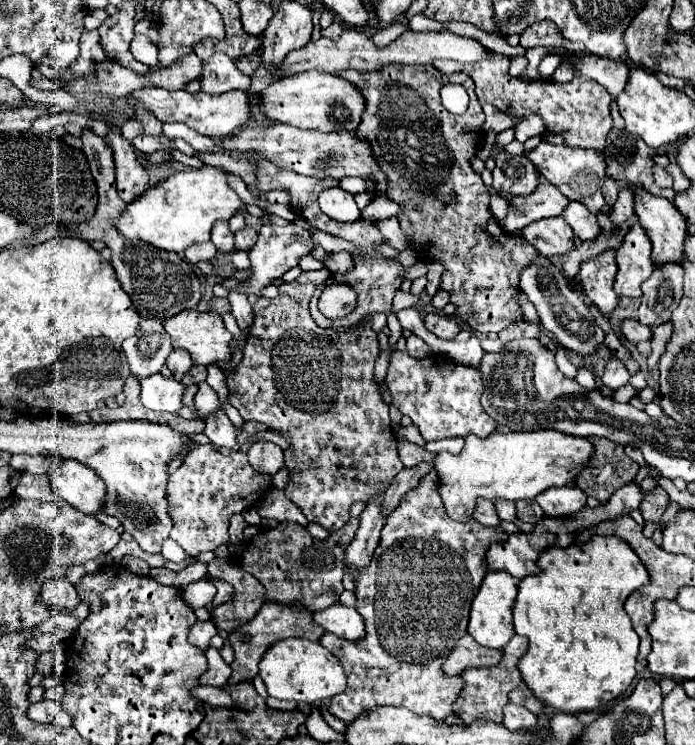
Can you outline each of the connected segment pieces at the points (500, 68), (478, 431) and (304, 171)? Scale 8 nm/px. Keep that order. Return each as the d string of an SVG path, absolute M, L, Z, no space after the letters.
M493 53L493 57L487 57L487 59L475 61L475 63L435 59L433 67L445 75L451 75L455 71L465 71L475 81L475 93L481 103L491 103L501 113L507 113L517 119L523 119L529 115L539 115L543 119L547 131L555 133L555 135L563 135L565 143L569 147L585 147L585 149L603 151L607 133L613 127L613 119L609 113L609 105L611 105L613 97L607 93L607 89L599 87L595 81L591 81L589 77L583 77L583 75L575 75L575 79L571 83L557 83L553 79L527 81L521 77L511 77L509 63L511 61L505 55Z
M393 351L389 359L389 369L387 369L387 387L393 395L393 405L403 413L409 415L413 425L419 429L425 441L435 441L435 439L447 439L447 437L467 437L469 433L477 437L487 437L497 429L497 423L483 411L479 399L483 393L483 383L481 383L481 373L475 367L459 365L447 355L431 355L425 359L413 359L405 351Z
M271 125L271 127L243 127L231 137L225 137L217 145L221 151L241 151L241 153L255 153L279 169L295 171L299 175L307 177L333 177L333 179L343 179L343 177L363 177L373 181L373 193L377 197L387 197L389 189L389 179L381 171L379 163L373 157L371 143L367 139L357 137L357 133L349 131L335 131L335 133L319 133L319 131L305 131L305 129L295 129L289 125Z

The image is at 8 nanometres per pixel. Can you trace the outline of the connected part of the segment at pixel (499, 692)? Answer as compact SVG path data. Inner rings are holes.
M513 635L511 641L503 647L503 657L497 665L493 667L471 667L471 669L465 669L461 673L463 677L463 689L457 697L457 701L453 703L453 713L459 715L463 719L463 723L473 723L475 719L487 719L487 721L493 721L493 723L501 723L503 721L503 707L507 705L509 701L509 691L515 689L517 685L521 685L521 677L519 677L519 671L515 669L515 661L527 651L527 637L521 637L521 635Z

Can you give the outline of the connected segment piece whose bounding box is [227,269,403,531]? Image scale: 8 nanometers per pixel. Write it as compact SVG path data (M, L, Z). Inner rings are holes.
M319 269L319 271L303 271L295 281L285 283L279 287L279 295L275 299L265 299L265 297L249 297L249 303L253 307L253 325L249 329L247 335L247 343L245 343L245 355L241 359L241 363L229 373L227 377L227 385L229 385L229 403L241 413L241 417L245 421L259 421L265 423L271 431L283 431L287 435L287 441L291 443L291 447L285 451L285 465L289 469L289 483L285 487L285 497L289 501L293 501L303 515L313 521L319 523L321 527L325 527L327 531L337 531L339 527L343 527L349 521L349 511L351 505L357 501L367 503L371 497L375 495L383 495L391 483L391 479L403 469L403 463L399 461L397 455L397 439L391 433L391 425L389 425L389 407L383 403L381 393L373 381L373 365L375 359L379 355L379 343L377 343L377 335L371 329L371 323L361 325L355 331L333 331L333 329L321 329L309 315L309 299L313 295L313 291L317 287L321 287L327 279L331 277L331 273L327 269Z

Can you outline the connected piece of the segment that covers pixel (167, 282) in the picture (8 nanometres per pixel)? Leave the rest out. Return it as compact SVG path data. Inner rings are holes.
M85 129L81 133L81 141L83 141L83 153L87 155L91 173L93 173L97 189L99 189L99 205L97 205L93 219L89 219L85 223L77 223L73 227L65 227L65 231L73 233L85 241L93 241L93 239L105 241L105 245L113 251L111 265L117 273L117 279L121 281L123 289L131 297L131 301L133 301L133 305L141 317L169 319L183 309L193 309L197 305L197 301L201 299L201 283L199 283L195 271L191 269L191 265L181 255L155 249L153 245L149 245L147 241L141 241L141 239L135 239L135 241L125 239L117 231L115 217L119 217L123 213L125 205L123 205L123 199L119 197L119 193L115 189L113 151L105 143L105 139L97 137L89 129Z

